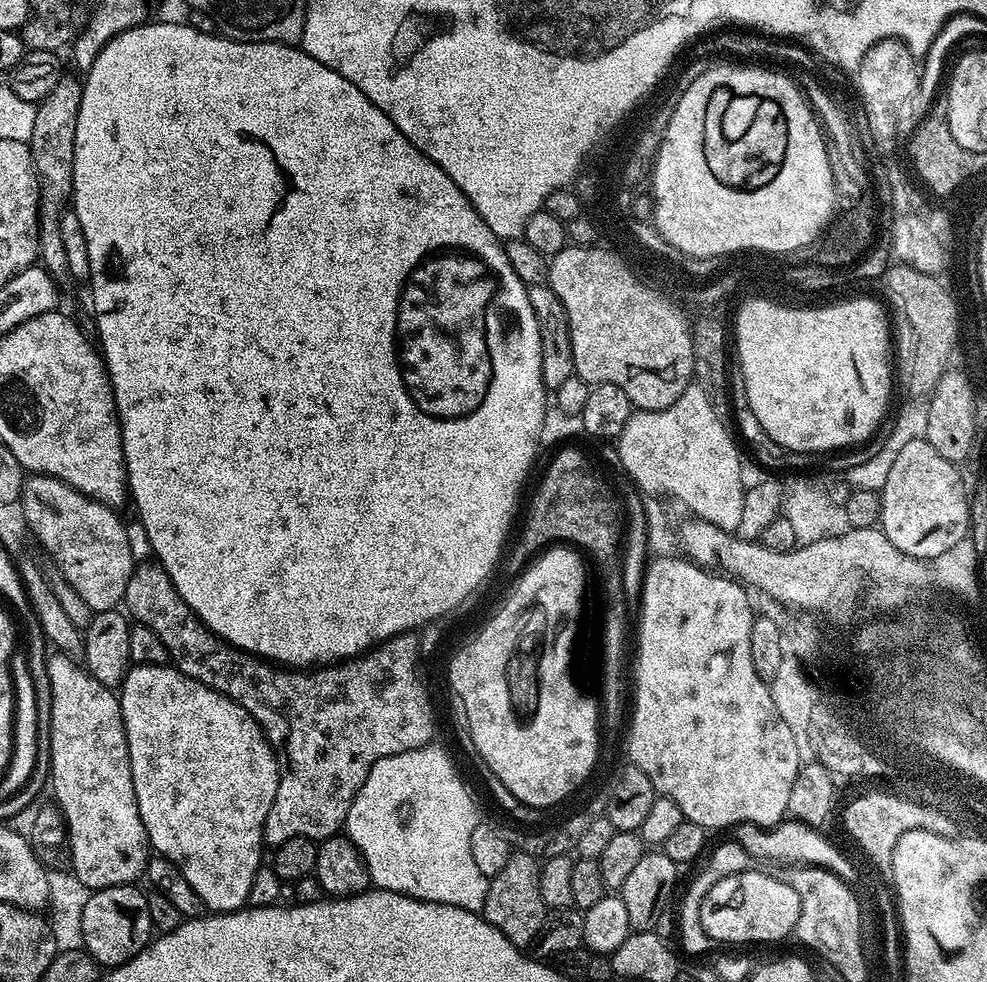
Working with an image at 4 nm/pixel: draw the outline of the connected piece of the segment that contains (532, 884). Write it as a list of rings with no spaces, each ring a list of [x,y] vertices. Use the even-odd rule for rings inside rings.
[[[520,852],[509,855],[506,866],[498,870],[496,876],[488,881],[488,893],[484,903],[483,918],[490,926],[494,926],[510,941],[515,948],[527,949],[535,941],[538,930],[542,930],[546,909],[542,890],[540,889],[539,859]]]

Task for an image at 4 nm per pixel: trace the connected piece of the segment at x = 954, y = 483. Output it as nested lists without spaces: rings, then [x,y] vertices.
[[[927,439],[912,441],[902,446],[901,453],[890,467],[880,506],[880,524],[890,542],[894,542],[898,551],[909,558],[934,558],[944,554],[945,550],[950,550],[950,546],[960,539],[960,533],[964,531],[964,520],[964,500],[956,474],[952,471],[952,464],[942,458],[942,454],[938,454],[938,450],[934,450],[934,446],[930,446]]]

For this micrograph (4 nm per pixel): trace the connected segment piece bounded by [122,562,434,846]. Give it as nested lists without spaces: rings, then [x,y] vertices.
[[[137,563],[132,569],[122,601],[127,615],[137,624],[150,626],[150,630],[166,642],[171,663],[178,671],[241,704],[260,723],[269,744],[282,757],[278,794],[264,823],[265,845],[275,846],[295,836],[319,842],[337,835],[345,827],[350,806],[374,762],[433,743],[434,738],[429,733],[428,704],[412,673],[415,640],[406,632],[381,640],[367,652],[335,664],[316,666],[311,670],[281,670],[275,663],[244,652],[213,634],[189,610],[188,603],[180,597],[174,582],[159,563],[151,563]]]

